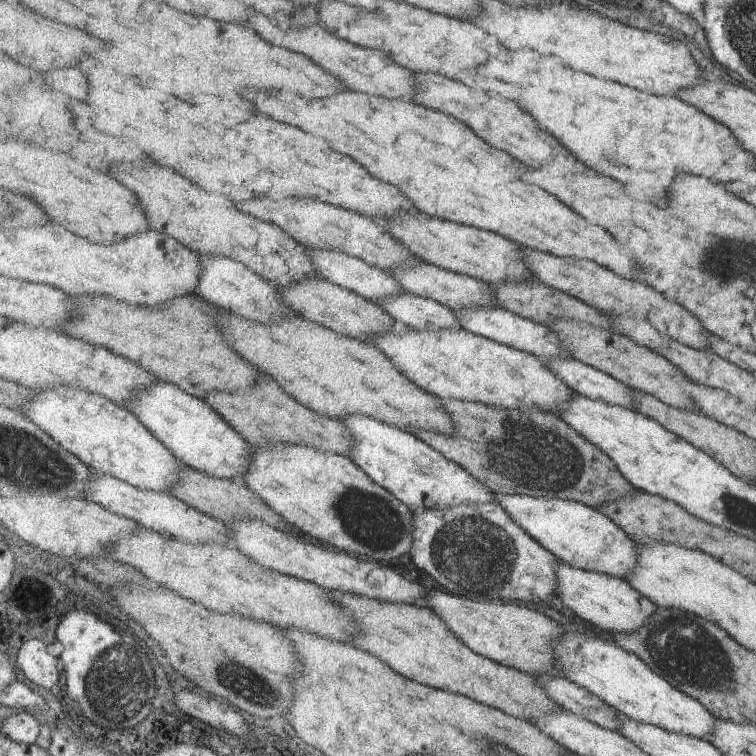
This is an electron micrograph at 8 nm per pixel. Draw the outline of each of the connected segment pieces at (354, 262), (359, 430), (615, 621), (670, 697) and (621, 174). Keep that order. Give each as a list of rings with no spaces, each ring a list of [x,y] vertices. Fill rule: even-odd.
[[[307,250],[311,256],[316,256],[319,262],[317,270],[323,278],[373,303],[378,304],[385,297],[405,291],[389,270],[369,265],[342,251]]]
[[[364,415],[347,416],[343,422],[354,443],[349,458],[375,483],[393,492],[411,509],[498,502],[495,499],[497,493],[479,483],[465,468],[441,456],[409,430]]]
[[[561,563],[556,571],[557,598],[574,615],[591,625],[613,633],[631,633],[639,629],[658,610],[658,607],[634,590],[620,577],[598,571],[579,569]]]
[[[570,627],[556,640],[554,650],[566,679],[585,688],[627,718],[699,739],[710,740],[716,731],[717,716],[713,712],[702,706],[698,699],[672,686],[637,654],[619,647],[617,643],[576,632],[574,627]]]
[[[575,70],[547,76],[553,82],[553,94],[547,96],[547,86],[539,86],[539,98],[531,98],[531,86],[527,86],[521,104],[523,110],[531,112],[539,126],[555,134],[581,162],[619,178],[623,186],[631,184],[635,194],[647,196],[651,202],[663,202],[667,198],[667,182],[675,174],[683,174],[683,170],[727,182],[731,178],[743,178],[747,168],[751,168],[751,154],[739,146],[731,130],[683,100],[645,94],[619,82],[605,82]]]

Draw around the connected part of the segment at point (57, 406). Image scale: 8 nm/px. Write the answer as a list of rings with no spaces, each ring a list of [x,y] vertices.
[[[62,385],[45,392],[36,392],[36,407],[23,414],[51,436],[64,450],[71,452],[96,473],[113,475],[141,489],[172,494],[183,468],[175,454],[167,449],[131,410],[118,406],[110,399]]]

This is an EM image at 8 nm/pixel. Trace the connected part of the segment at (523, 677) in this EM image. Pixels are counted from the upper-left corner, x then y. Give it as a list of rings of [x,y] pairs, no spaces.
[[[335,590],[331,594],[341,608],[349,610],[357,620],[359,634],[353,638],[353,644],[377,658],[383,658],[383,662],[387,662],[393,670],[399,670],[399,674],[427,686],[467,696],[523,720],[538,720],[541,714],[563,711],[542,690],[533,675],[471,651],[429,607],[381,602]]]

